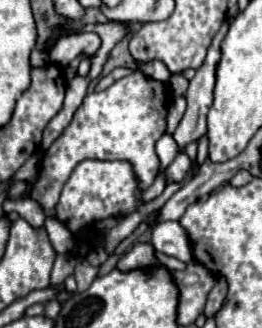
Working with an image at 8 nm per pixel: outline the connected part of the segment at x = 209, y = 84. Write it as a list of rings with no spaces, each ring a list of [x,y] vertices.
[[[227,17],[223,27],[213,37],[207,57],[205,57],[203,65],[197,69],[197,75],[191,79],[189,89],[185,93],[187,111],[173,135],[173,139],[179,143],[181,149],[185,149],[187,143],[191,143],[193,139],[199,139],[207,131],[207,111],[213,103],[215,71],[217,71],[217,61],[221,59],[221,41],[225,39],[225,33],[227,33],[231,21],[233,21],[233,17]]]

